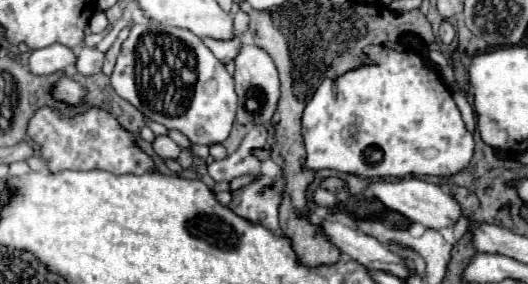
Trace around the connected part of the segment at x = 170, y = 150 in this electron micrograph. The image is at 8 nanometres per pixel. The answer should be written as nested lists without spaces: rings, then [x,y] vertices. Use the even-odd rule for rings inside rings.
[[[155,136],[151,146],[161,158],[177,158],[179,156],[179,146],[169,136]]]

